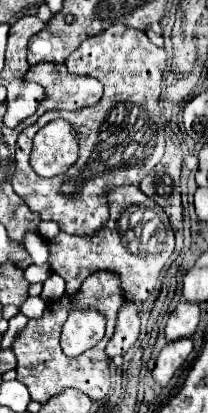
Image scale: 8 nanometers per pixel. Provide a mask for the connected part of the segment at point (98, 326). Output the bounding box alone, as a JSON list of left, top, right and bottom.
[62,309,106,357]

